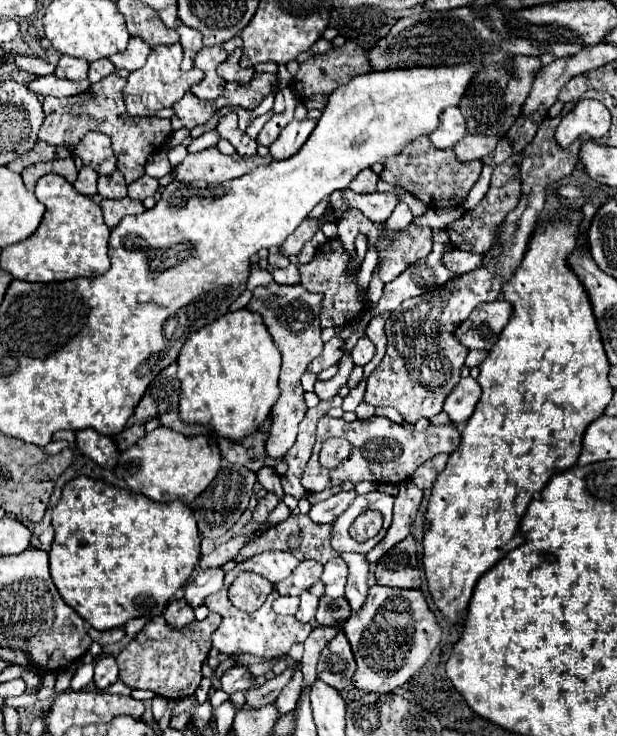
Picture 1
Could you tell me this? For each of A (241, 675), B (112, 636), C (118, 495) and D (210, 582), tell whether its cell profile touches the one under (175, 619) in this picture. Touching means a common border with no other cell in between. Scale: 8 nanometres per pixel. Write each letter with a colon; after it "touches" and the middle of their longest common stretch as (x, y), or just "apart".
A: apart
B: apart
C: touches (168, 604)
D: touches (186, 602)

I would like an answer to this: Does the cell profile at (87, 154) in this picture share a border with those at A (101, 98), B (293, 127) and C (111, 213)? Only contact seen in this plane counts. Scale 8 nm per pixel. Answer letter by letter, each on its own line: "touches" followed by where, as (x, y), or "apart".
A: touches (109, 140)
B: apart
C: apart

